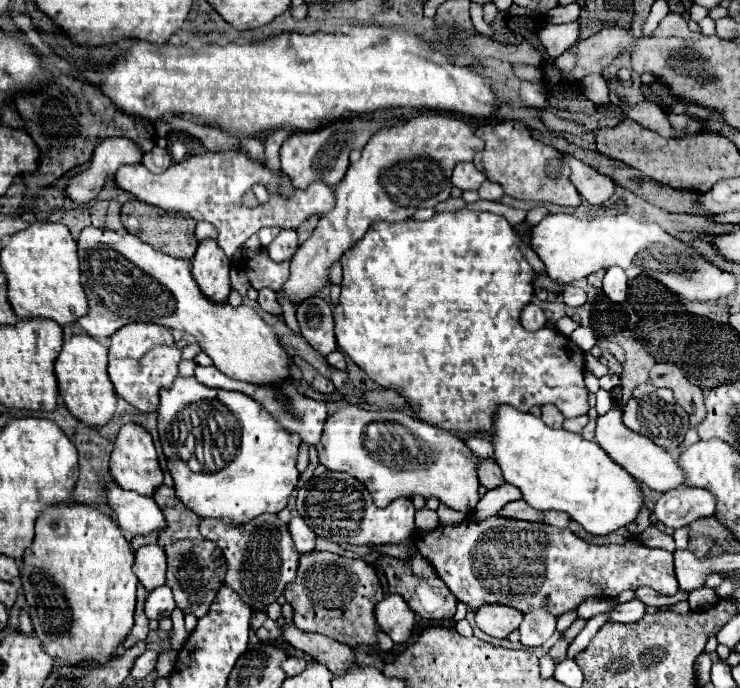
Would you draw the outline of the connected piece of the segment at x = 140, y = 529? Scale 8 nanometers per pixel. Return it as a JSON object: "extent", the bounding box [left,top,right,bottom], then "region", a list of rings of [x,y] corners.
{"extent":[108,480,166,536],"region":[[[114,480],[108,484],[108,502],[116,512],[118,526],[122,530],[146,536],[150,532],[160,532],[166,528],[166,518],[152,498],[122,490],[118,484],[114,484]]]}

